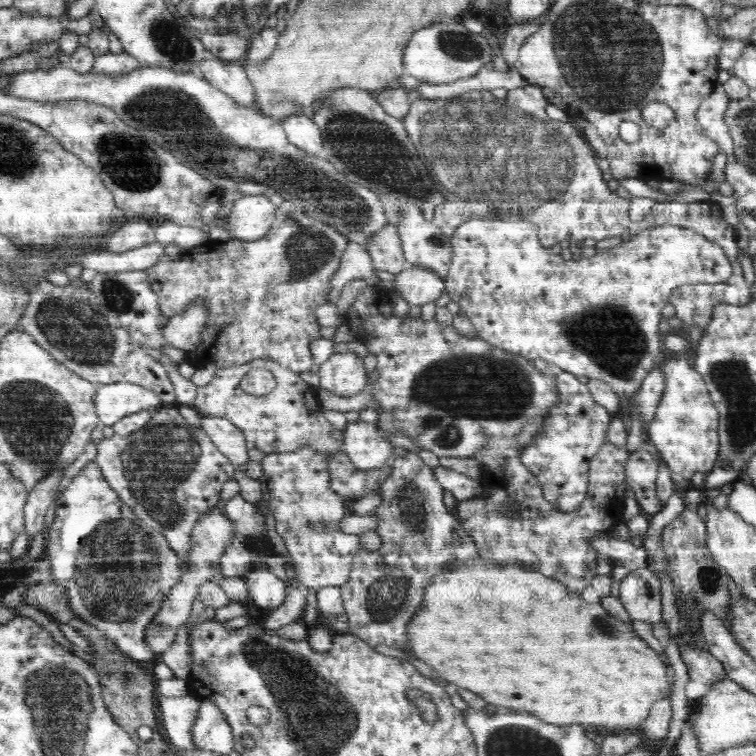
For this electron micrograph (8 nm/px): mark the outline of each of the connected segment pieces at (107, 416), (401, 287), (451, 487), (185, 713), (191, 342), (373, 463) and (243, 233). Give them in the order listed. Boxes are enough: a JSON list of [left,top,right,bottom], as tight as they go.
[[94,382,164,427],[395,266,445,306],[433,465,484,503],[155,695,202,750],[162,298,208,351],[341,420,394,471],[224,195,277,241]]

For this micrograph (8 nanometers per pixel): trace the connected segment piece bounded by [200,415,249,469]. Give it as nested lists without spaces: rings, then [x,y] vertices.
[[[206,415],[200,417],[202,430],[210,437],[218,451],[238,468],[248,462],[248,449],[242,431],[232,424],[227,418]]]

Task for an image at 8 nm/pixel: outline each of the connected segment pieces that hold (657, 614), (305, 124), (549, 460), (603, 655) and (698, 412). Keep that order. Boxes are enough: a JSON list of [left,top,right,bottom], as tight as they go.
[[619,567,662,625],[281,113,326,157],[519,371,614,511],[406,556,672,734],[645,355,720,480]]

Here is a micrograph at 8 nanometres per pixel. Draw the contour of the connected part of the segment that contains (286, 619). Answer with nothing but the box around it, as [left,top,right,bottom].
[259,447,362,631]

